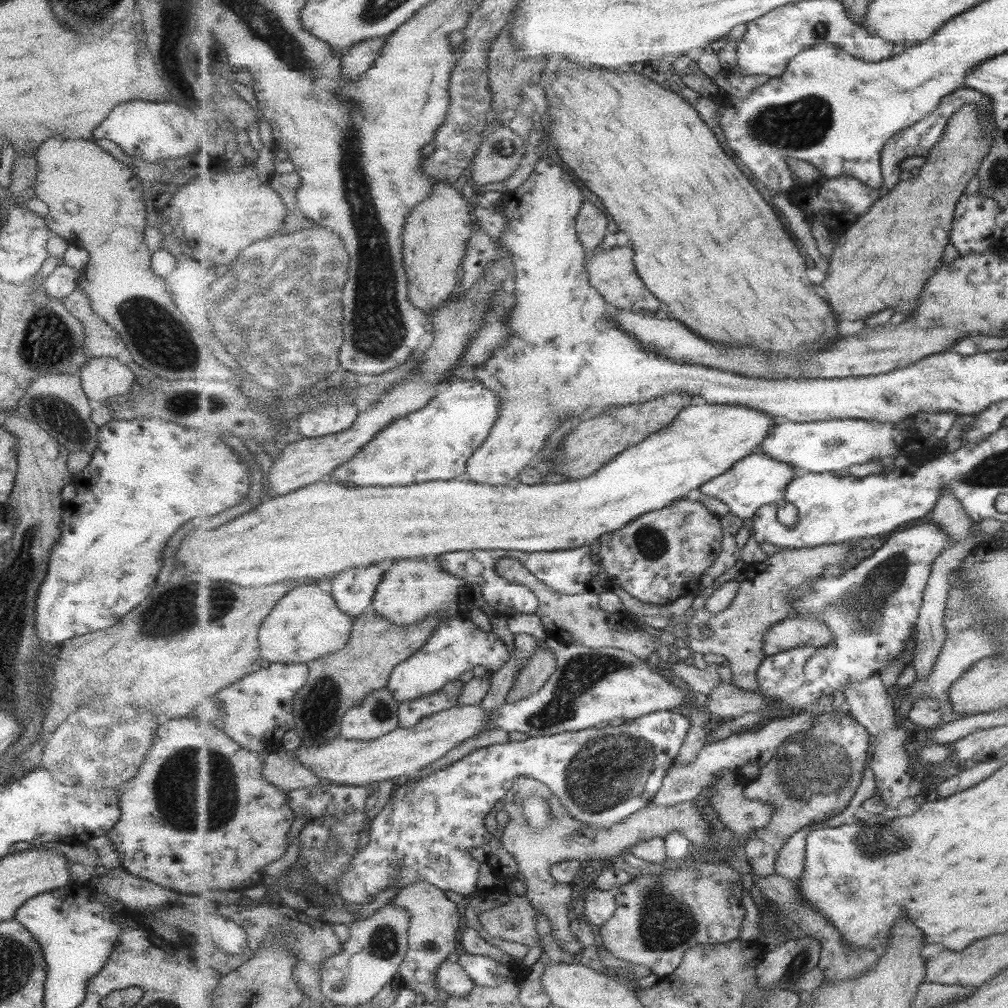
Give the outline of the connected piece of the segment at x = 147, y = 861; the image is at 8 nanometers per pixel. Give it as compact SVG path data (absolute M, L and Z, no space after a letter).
M190 715L178 718L179 720L169 720L161 726L157 726L157 732L153 732L153 738L151 738L151 746L149 746L147 754L142 756L143 762L129 780L120 784L121 788L117 792L120 817L113 828L106 832L105 838L113 843L120 858L120 865L129 874L176 891L183 896L186 903L210 904L218 898L231 898L238 889L250 889L263 882L266 875L265 866L279 860L283 853L287 852L287 834L295 822L296 812L289 806L287 791L281 790L278 786L265 780L262 773L266 759L265 754L245 748L211 722L197 722Z

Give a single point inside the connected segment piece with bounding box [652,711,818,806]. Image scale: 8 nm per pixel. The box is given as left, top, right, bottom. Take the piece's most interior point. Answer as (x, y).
(683, 782)

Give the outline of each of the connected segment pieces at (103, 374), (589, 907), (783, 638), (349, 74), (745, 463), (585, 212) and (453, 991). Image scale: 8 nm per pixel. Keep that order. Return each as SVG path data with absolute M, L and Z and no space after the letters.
M108 357L87 360L77 375L85 396L97 402L130 392L135 377L123 363Z
M593 880L584 888L583 894L583 914L587 916L589 923L598 931L615 914L616 898L611 890L600 890L597 886L594 886Z
M816 616L803 619L787 618L775 624L764 640L764 651L767 655L774 655L798 646L828 645L833 642L833 633L825 623L821 623Z
M388 37L362 40L360 43L354 44L351 50L341 54L343 58L341 59L342 80L357 80L367 69L371 69Z
M753 452L731 467L724 475L700 486L700 490L729 506L730 512L742 519L752 519L765 505L785 500L786 488L801 472L786 462L779 462L764 452Z
M585 200L582 204L581 214L577 217L577 232L587 251L592 254L595 249L599 248L602 240L605 238L609 220L607 216Z
M445 961L437 969L438 986L447 996L465 996L469 994L476 985L472 976L464 969L462 964Z

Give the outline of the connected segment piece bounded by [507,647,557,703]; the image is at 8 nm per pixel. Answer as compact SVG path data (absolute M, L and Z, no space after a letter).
M538 647L528 664L522 666L520 675L509 692L508 702L517 703L540 692L556 668L557 657L554 651L551 649L544 651Z

